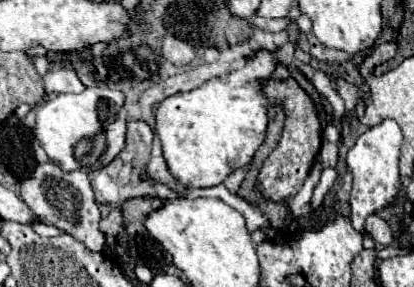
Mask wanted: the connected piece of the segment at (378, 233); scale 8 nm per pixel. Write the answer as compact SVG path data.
M371 215L371 217L365 221L365 231L367 231L367 235L373 237L373 241L377 241L377 243L381 243L381 245L389 245L389 243L395 239L393 229L391 229L383 219L379 219L377 215Z

